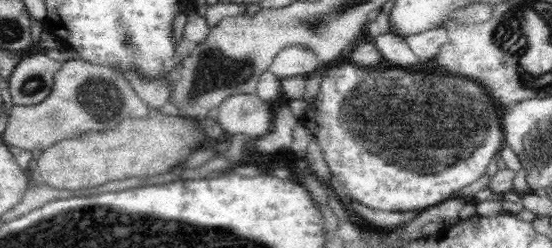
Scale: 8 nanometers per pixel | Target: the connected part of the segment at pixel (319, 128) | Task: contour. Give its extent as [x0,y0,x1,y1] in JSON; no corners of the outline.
[303,62,504,212]

